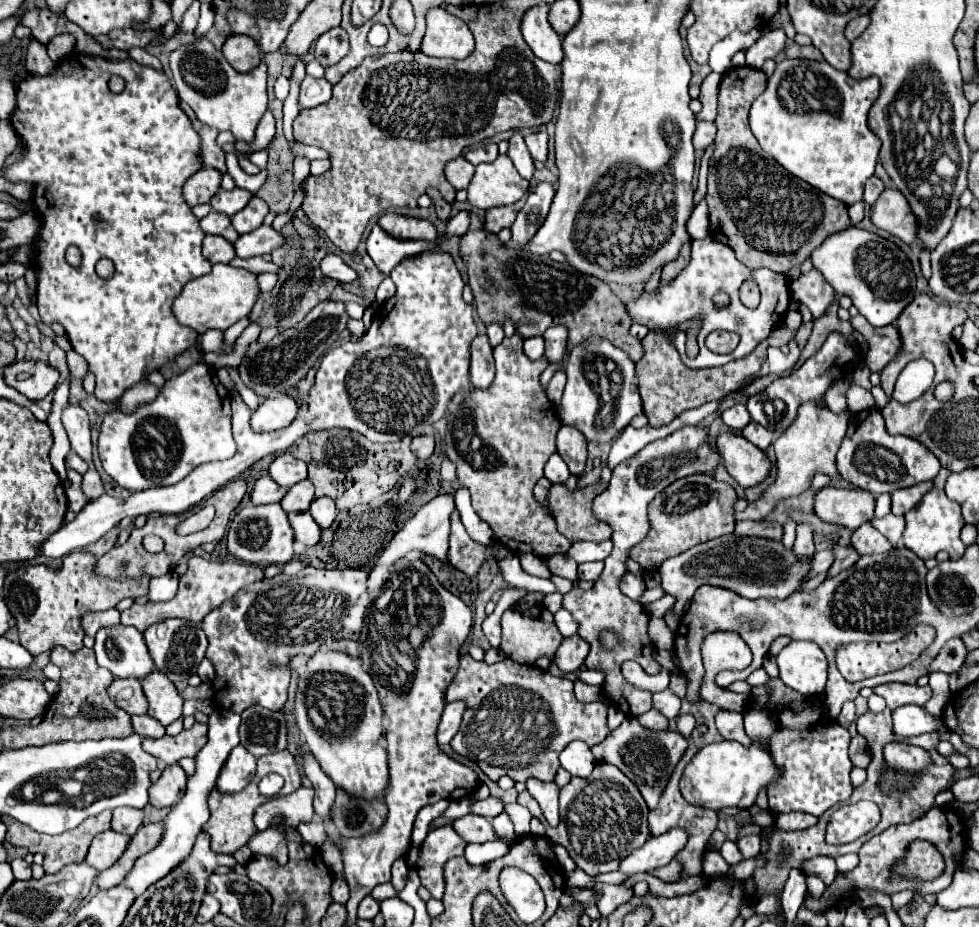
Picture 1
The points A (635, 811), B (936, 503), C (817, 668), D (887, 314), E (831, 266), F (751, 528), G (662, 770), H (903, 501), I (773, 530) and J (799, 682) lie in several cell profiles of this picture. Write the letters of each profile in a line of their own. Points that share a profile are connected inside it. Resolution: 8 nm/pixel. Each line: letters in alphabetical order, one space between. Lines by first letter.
A
B
C J
D E
F I
G
H

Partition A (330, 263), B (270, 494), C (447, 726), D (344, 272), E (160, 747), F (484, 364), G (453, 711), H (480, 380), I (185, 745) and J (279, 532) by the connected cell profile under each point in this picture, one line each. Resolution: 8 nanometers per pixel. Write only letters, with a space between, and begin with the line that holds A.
A D
B
C G
E I
F H
J

